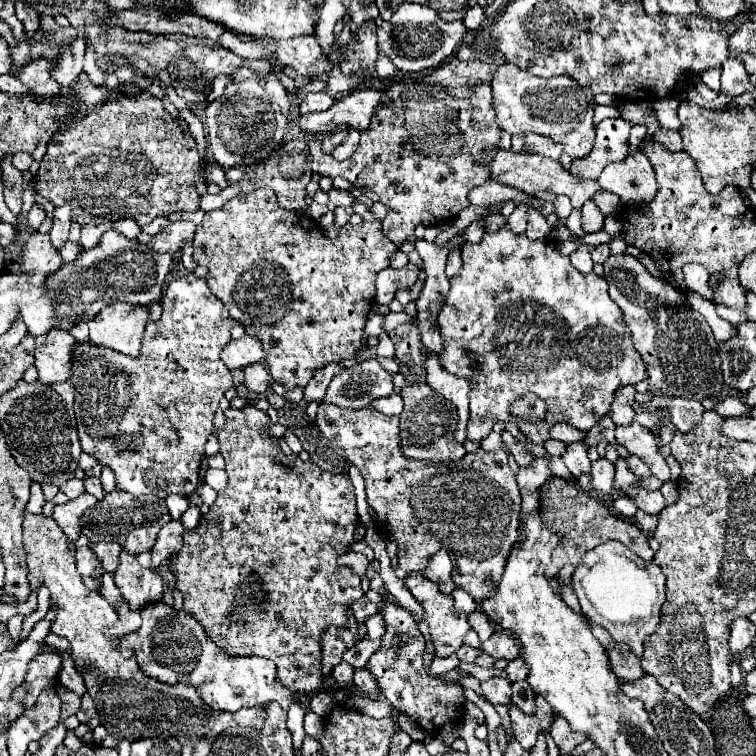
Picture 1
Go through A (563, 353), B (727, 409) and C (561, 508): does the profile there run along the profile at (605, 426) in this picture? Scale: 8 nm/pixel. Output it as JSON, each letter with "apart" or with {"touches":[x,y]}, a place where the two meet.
{"A":{"touches":[598,421]},"B":"apart","C":"apart"}

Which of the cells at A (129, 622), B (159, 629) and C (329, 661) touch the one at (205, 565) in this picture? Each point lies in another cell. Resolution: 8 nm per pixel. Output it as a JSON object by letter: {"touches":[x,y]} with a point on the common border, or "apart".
{"A":"apart","B":{"touches":[238,655]},"C":{"touches":[321,646]}}

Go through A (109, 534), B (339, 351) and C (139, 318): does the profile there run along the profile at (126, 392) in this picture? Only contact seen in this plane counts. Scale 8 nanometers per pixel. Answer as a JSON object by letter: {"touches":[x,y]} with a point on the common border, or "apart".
{"A":{"touches":[141,494]},"B":{"touches":[219,299]},"C":{"touches":[118,351]}}

